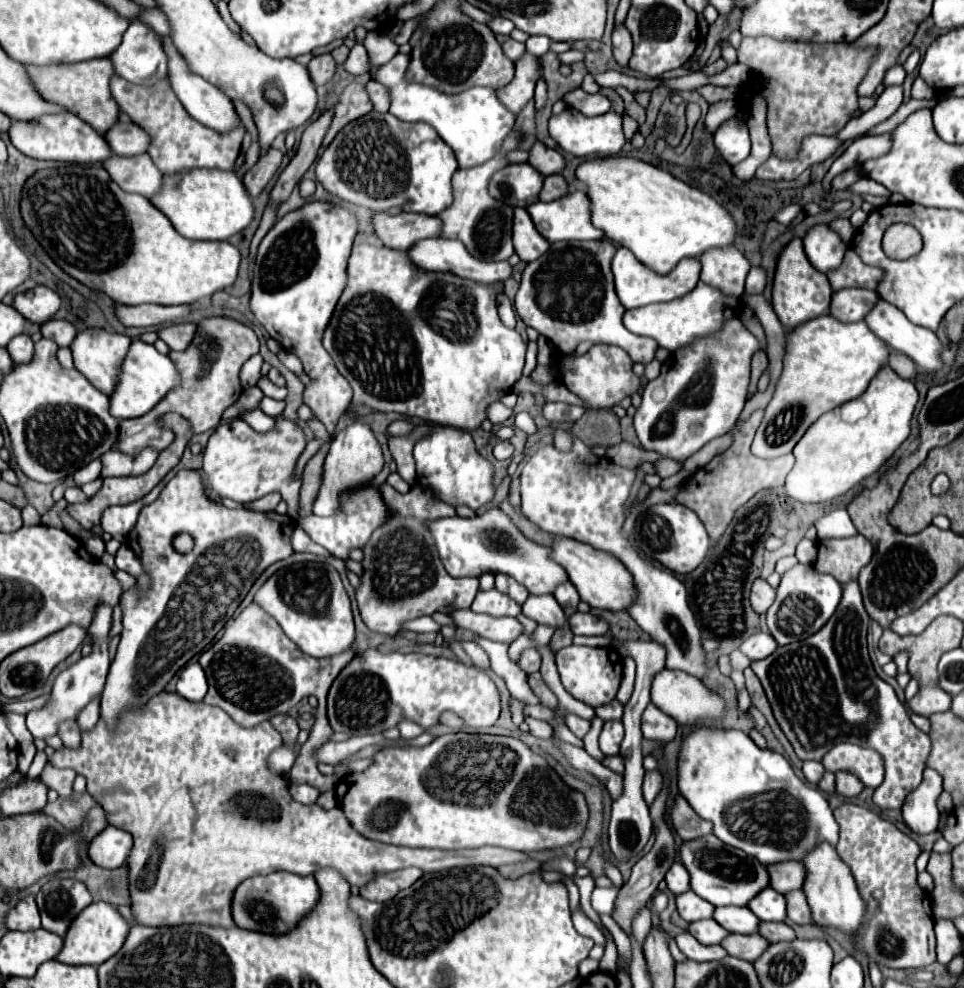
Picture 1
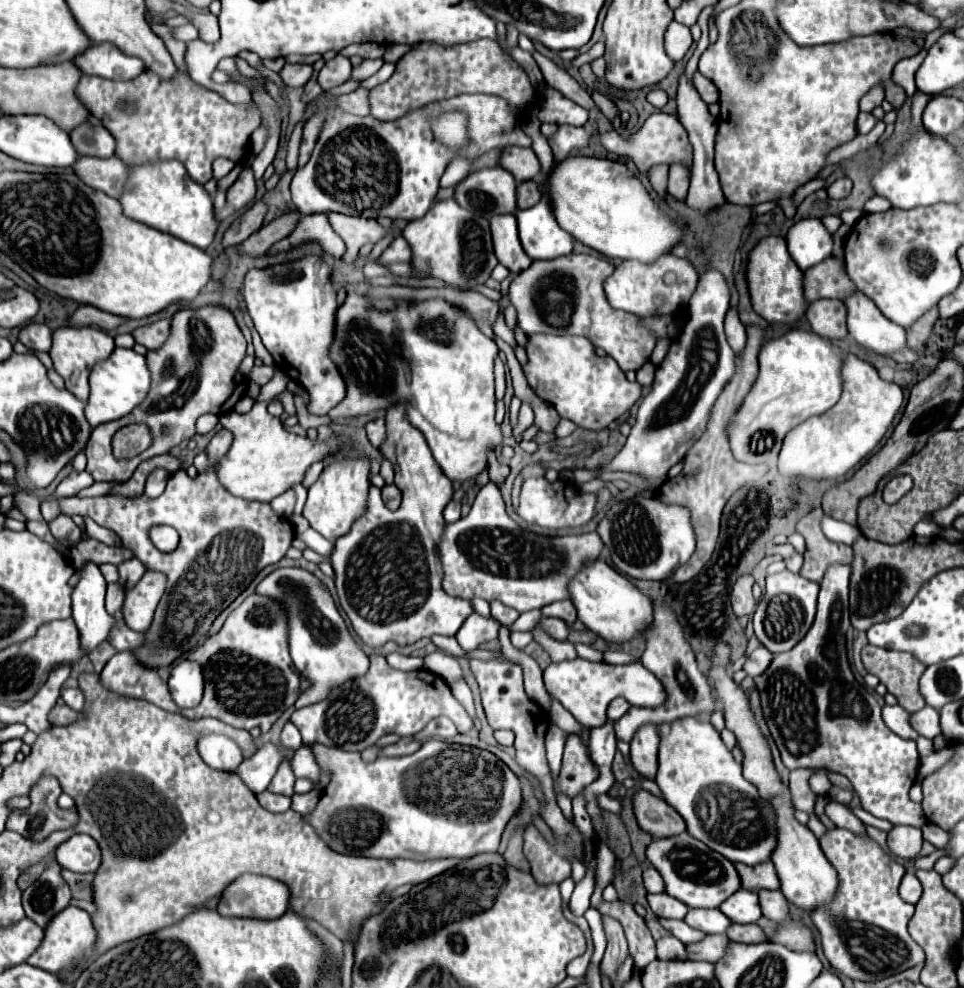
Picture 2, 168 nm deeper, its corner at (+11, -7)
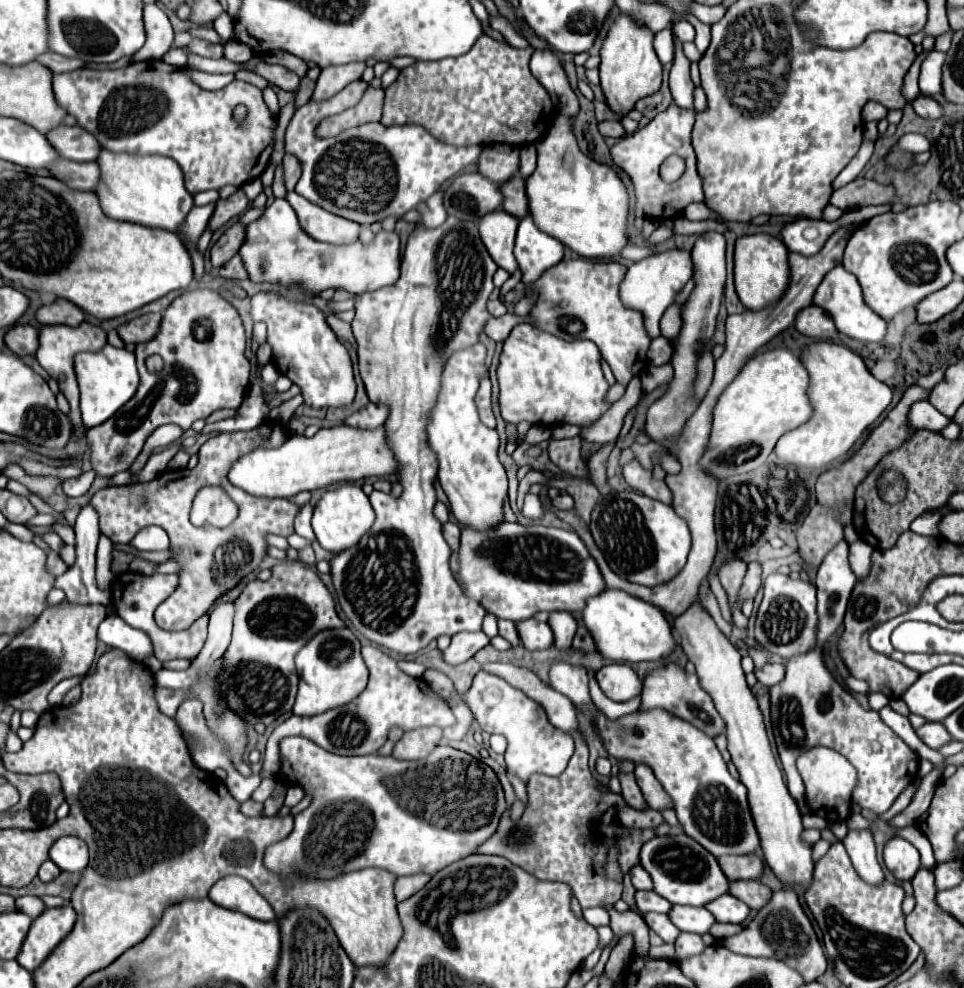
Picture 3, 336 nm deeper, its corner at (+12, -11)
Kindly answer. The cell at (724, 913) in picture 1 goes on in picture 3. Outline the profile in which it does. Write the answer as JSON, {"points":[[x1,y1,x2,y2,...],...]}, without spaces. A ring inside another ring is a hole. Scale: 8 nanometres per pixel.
{"points":[[671,906,669,918,679,930,695,934,705,934,709,932,711,924,715,924,715,918,705,908,697,906]]}

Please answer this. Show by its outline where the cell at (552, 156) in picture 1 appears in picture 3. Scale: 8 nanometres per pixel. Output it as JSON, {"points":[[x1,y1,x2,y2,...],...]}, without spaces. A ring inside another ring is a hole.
{"points":[[491,144,485,146,479,154,477,172,491,182,503,184,519,170,519,146,509,144]]}

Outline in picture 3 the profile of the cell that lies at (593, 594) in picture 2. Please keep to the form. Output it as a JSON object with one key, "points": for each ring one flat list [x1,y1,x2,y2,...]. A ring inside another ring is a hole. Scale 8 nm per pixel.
{"points":[[607,588,605,592,587,600,583,622,593,634,597,650,615,662,657,662,667,658,677,642,673,638,671,626,667,624,663,612,653,604,647,604,639,598,633,598,621,590]]}

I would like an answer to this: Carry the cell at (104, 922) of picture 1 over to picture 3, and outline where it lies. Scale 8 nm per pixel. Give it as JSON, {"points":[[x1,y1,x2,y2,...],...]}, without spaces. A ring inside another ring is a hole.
{"points":[[71,904,59,908,47,908,39,918,33,920,27,938,23,940,23,950,19,950,19,958,15,958,25,970,33,972,51,950,71,932,75,924,75,910]]}

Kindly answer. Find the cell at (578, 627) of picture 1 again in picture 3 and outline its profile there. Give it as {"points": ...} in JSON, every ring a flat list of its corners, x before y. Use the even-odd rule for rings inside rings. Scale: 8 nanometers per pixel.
{"points":[[527,618,523,622,515,622,515,628,519,630,521,644,527,650,545,650,553,644,553,632,547,622]]}

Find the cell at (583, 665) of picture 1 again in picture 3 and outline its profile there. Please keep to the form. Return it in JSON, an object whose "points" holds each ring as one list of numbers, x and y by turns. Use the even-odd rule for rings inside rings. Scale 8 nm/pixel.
{"points":[[609,664,595,672,595,680,603,694,615,702,625,702,641,694,641,680,627,664]]}

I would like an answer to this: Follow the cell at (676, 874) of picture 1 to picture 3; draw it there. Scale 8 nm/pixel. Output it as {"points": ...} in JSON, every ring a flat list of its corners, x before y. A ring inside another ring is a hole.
{"points":[[633,866,629,874,631,874,631,882,633,882,635,890,653,890,653,882,651,882,649,874,643,870,643,866]]}

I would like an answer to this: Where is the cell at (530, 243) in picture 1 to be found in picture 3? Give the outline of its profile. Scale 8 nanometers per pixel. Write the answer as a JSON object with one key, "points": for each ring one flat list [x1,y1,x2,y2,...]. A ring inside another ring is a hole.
{"points":[[495,210,495,214,487,214,487,218,479,220,479,236,487,246,487,252,495,260,495,264,509,274,517,270,517,260,513,256,513,242,517,232,517,218,511,218,505,210]]}

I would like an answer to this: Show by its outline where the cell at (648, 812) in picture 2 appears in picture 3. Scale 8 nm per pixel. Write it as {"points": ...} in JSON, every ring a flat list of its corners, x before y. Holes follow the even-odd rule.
{"points":[[619,772,619,782,621,782,621,794,625,798,625,802,631,806,631,808,641,808,641,806,647,806,645,800,643,800,643,794,635,782,635,774,633,772]]}

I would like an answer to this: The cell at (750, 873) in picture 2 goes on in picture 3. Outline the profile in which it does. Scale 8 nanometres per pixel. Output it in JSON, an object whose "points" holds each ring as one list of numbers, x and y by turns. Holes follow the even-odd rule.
{"points":[[755,854,723,856,717,858,717,862,729,880,759,880,763,874,763,862]]}

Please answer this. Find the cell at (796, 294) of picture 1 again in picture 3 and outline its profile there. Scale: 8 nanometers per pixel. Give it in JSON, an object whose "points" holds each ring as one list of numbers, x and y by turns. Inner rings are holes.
{"points":[[751,234,741,236,735,242,735,288,745,308,759,310,773,304,783,296,789,284,789,250,787,246,771,234]]}

